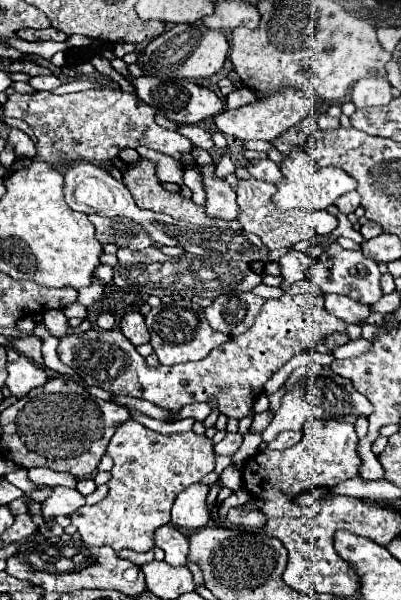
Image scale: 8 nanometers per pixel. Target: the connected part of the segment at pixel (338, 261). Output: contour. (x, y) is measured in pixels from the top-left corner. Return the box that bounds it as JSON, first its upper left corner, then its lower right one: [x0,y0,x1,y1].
[307,239,383,305]

